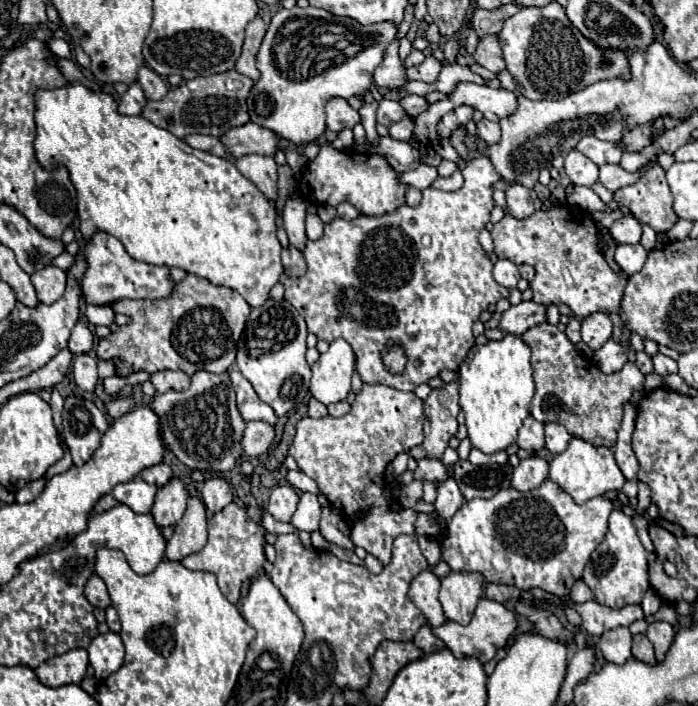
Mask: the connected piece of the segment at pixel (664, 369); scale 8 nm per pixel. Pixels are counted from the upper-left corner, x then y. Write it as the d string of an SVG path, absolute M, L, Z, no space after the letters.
M656 354L656 356L652 356L652 362L654 362L654 372L660 374L660 376L664 376L664 374L672 374L672 372L678 370L678 368L676 368L676 362L674 362L672 358L664 356L664 354Z

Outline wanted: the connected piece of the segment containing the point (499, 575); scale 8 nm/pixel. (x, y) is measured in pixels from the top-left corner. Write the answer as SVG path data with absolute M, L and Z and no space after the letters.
M550 478L544 480L542 486L538 486L532 492L518 492L514 488L500 490L500 494L492 498L478 498L478 500L466 502L454 514L454 518L448 522L446 536L440 542L442 560L446 560L452 570L460 570L468 574L478 572L488 582L494 582L494 584L510 584L522 590L542 588L556 596L564 596L570 602L568 586L572 582L568 580L582 578L584 564L588 562L594 548L604 540L608 516L615 509L621 510L618 505L604 498L592 498L584 504L576 504Z

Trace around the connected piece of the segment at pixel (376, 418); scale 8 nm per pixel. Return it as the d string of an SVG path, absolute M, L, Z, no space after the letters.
M364 384L362 392L356 396L348 414L340 418L324 416L318 420L304 416L296 426L296 436L288 452L298 462L300 470L320 486L320 492L328 498L328 502L350 520L352 524L350 540L356 546L364 548L368 554L374 554L382 564L388 564L390 560L392 540L398 534L412 534L416 520L416 512L412 512L410 508L402 508L400 512L390 510L390 500L384 496L386 488L384 468L400 452L420 446L420 442L424 440L422 426L424 426L424 402L414 392L400 392L384 384Z

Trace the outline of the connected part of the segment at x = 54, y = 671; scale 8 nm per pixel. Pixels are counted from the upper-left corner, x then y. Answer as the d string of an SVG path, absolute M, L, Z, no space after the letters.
M84 648L68 650L62 656L54 656L52 660L38 666L34 672L42 684L58 688L64 684L80 684L86 676L88 654Z

